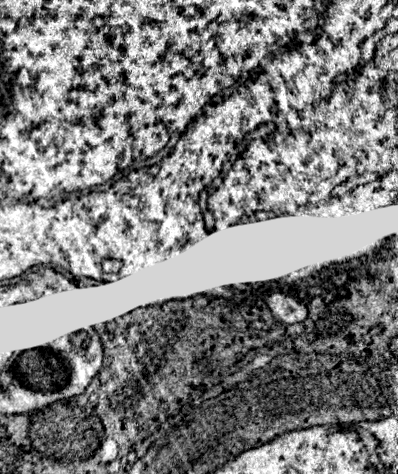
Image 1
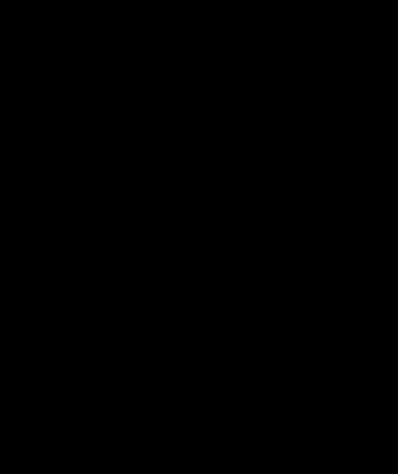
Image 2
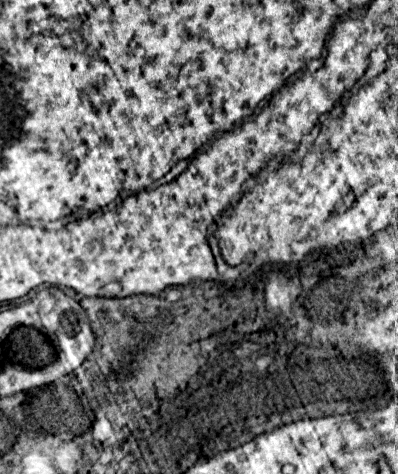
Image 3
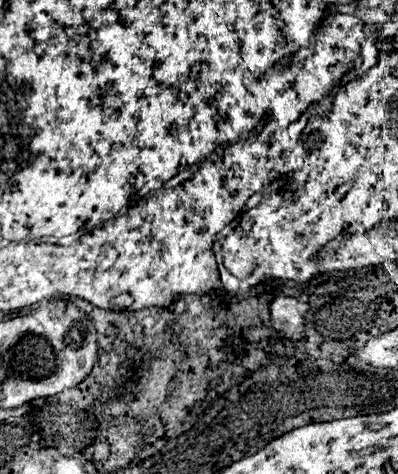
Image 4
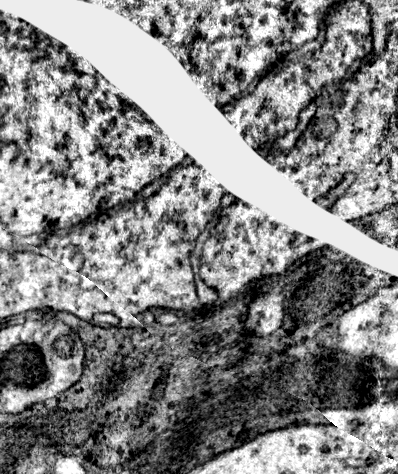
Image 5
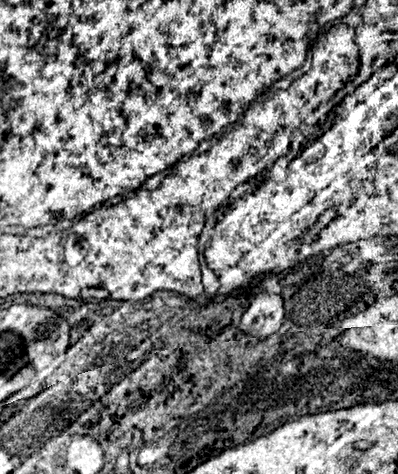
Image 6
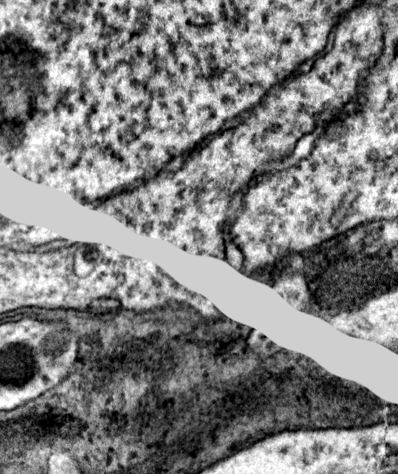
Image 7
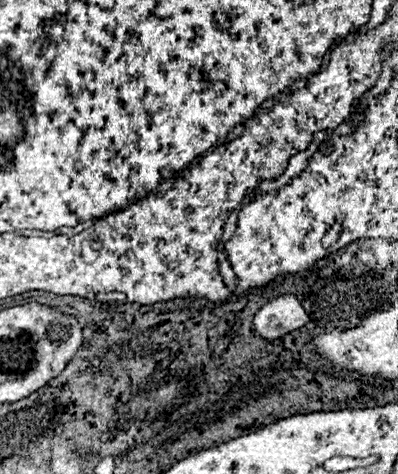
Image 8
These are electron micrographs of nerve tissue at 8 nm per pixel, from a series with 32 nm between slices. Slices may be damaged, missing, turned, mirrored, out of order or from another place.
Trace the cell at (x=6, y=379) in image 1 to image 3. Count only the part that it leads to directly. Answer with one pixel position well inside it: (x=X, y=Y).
(x=5, y=353)

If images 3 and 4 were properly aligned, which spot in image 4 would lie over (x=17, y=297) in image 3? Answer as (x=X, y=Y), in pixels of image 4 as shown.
(x=29, y=305)

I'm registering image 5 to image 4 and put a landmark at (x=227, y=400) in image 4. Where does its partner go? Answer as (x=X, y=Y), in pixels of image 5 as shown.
(x=212, y=399)

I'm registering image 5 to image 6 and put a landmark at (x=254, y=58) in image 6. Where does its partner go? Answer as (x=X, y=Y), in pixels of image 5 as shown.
(x=266, y=30)

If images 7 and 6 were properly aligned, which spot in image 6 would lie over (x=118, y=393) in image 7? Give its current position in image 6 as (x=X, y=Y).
(x=142, y=371)

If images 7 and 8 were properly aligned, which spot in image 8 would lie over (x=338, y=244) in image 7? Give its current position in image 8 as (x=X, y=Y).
(x=330, y=263)

